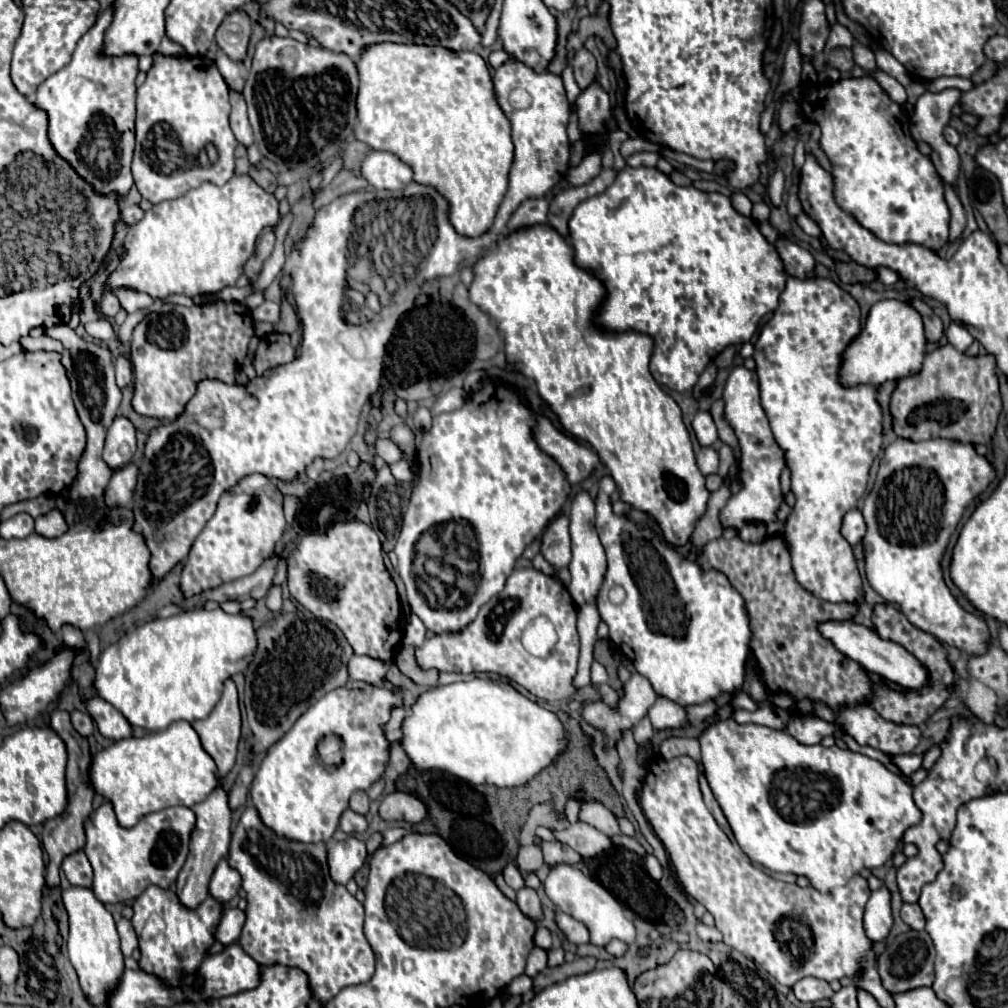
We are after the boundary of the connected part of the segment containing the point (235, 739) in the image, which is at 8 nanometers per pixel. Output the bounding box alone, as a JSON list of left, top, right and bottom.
[193,679,241,777]

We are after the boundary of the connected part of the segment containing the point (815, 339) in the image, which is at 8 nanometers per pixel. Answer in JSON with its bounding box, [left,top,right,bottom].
[755,277,883,603]

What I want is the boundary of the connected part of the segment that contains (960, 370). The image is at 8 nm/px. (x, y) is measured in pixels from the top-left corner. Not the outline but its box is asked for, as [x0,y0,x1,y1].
[891,343,1001,445]

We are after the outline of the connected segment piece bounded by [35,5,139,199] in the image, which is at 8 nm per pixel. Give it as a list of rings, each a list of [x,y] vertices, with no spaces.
[[[109,5],[95,21],[95,25],[77,41],[73,59],[37,87],[35,105],[47,111],[49,115],[49,141],[55,147],[55,151],[65,161],[69,161],[85,181],[93,183],[99,193],[117,191],[119,197],[123,199],[133,185],[131,159],[135,147],[135,93],[137,93],[135,77],[139,73],[139,57],[131,53],[119,57],[103,53],[103,35],[109,29],[111,21],[113,21],[113,5]]]

